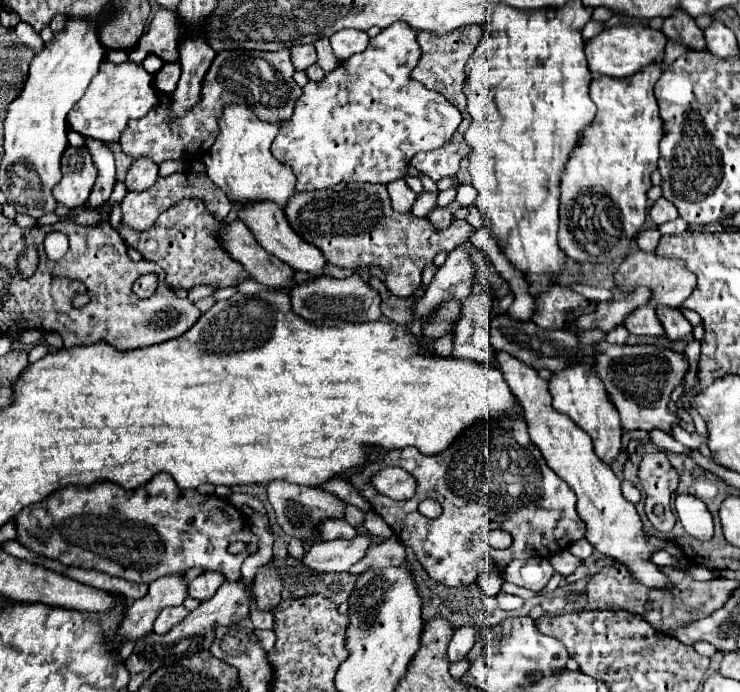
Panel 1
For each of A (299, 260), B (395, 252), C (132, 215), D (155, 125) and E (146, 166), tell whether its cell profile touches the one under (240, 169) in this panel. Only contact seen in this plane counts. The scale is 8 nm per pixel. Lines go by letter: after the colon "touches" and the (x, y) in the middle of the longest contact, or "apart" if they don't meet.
A: touches (259, 200)
B: touches (287, 200)
C: touches (221, 189)
D: touches (244, 106)
E: apart

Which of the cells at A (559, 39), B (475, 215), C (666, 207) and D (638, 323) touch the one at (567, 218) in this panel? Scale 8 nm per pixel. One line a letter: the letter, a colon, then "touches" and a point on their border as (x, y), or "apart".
A: touches (566, 164)
B: apart
C: touches (647, 211)
D: apart

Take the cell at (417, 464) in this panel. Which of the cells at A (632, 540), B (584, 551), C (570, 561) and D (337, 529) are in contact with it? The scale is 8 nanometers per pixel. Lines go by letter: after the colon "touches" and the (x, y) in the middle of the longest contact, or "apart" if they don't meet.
A: touches (556, 474)
B: touches (575, 541)
C: touches (556, 551)
D: apart

